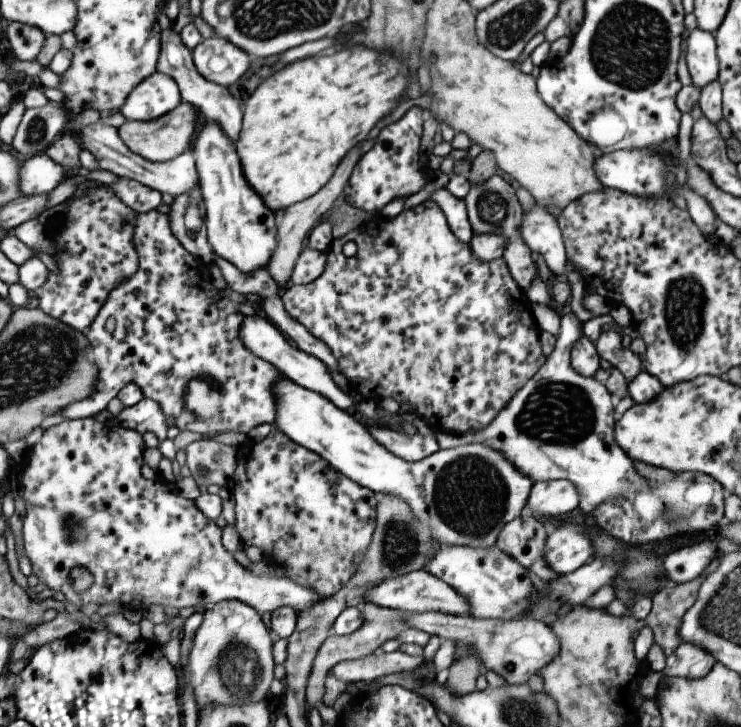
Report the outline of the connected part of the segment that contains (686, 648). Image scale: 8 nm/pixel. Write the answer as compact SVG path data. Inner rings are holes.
M681 643L669 656L665 657L662 674L665 677L685 678L685 680L703 678L715 666L717 660L699 648L697 644Z

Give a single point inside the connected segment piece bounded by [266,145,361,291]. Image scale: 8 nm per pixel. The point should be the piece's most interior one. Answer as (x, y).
(293, 226)

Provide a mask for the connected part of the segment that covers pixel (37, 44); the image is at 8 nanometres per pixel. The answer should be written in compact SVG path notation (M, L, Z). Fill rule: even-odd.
M19 21L4 23L4 32L15 58L27 62L35 60L46 37L39 28Z

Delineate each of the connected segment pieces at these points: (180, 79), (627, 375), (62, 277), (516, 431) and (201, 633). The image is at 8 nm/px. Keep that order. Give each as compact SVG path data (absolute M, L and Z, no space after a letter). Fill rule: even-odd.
M169 25L166 29L160 30L160 48L156 60L156 71L169 76L178 86L181 97L180 102L188 102L194 109L201 111L207 122L215 124L232 138L233 142L237 140L241 132L242 107L238 100L235 100L227 91L227 87L213 84L201 78L201 75L193 66L191 51L181 42L177 32Z
M615 331L600 332L594 347L600 358L619 370L628 383L642 368L640 358L621 346L621 337Z
M94 180L78 183L65 202L68 204L63 212L43 225L44 234L57 246L51 256L56 269L48 271L46 281L34 292L39 309L84 333L107 294L137 270L139 262L131 236L138 214L127 208L108 185Z
M564 309L554 348L541 368L513 394L487 426L477 432L453 433L457 438L451 448L485 444L509 460L517 472L532 483L569 480L579 490L577 509L589 514L601 504L625 499L645 478L637 474L631 459L613 438L615 401L607 388L593 377L583 377L571 368L571 348L579 340L581 330L582 322Z
M223 600L217 602L209 610L202 612L202 621L193 636L185 674L187 684L195 700L196 708L205 708L209 702L237 706L266 701L267 691L273 679L273 660L271 646L273 640L261 621L260 614L239 600Z

